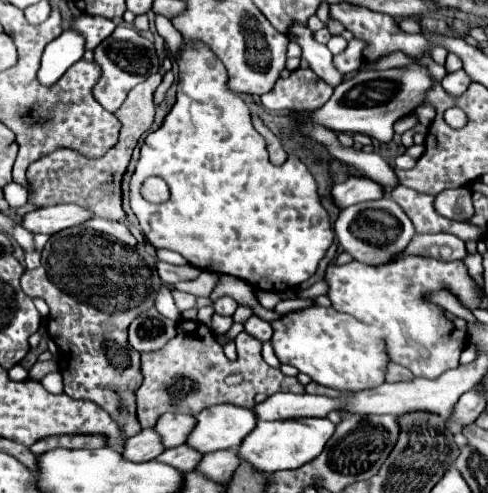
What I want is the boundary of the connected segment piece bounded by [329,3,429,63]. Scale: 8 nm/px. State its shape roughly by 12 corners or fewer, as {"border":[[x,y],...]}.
{"border":[[351,3],[329,5],[329,17],[365,41],[363,61],[395,51],[427,53],[425,35],[401,31],[391,15]]}

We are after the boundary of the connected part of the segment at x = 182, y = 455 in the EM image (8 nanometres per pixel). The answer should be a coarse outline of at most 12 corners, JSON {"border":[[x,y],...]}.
{"border":[[189,445],[167,449],[159,461],[195,471],[203,453]]}

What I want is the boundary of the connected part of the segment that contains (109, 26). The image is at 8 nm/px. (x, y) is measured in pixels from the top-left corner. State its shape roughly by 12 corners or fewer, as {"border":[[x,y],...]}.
{"border":[[83,13],[71,29],[85,37],[87,49],[95,49],[113,33],[115,23]]}

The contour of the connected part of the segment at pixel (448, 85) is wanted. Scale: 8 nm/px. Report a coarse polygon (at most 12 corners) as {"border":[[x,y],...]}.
{"border":[[461,69],[445,75],[441,87],[459,97],[471,85],[471,77]]}

